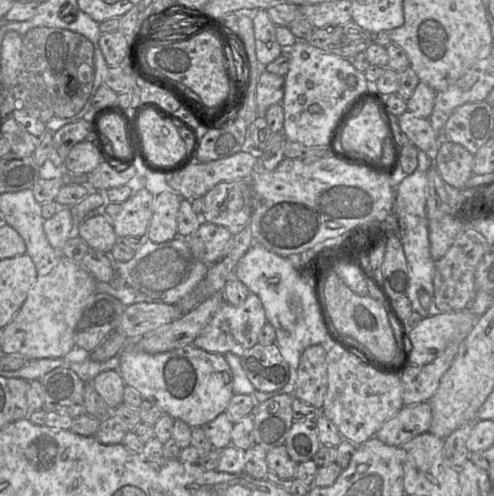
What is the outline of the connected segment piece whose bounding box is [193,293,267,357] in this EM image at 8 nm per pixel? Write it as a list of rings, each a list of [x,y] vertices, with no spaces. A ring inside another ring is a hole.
[[[250,293],[246,300],[237,306],[224,303],[214,314],[193,345],[212,353],[232,352],[241,357],[248,349],[258,343],[258,335],[267,323],[266,314],[260,298]]]

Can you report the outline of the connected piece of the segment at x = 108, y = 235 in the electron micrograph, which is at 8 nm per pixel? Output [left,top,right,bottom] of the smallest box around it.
[75,215,119,253]

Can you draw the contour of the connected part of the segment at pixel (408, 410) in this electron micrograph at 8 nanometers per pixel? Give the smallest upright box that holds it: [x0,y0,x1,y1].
[374,402,432,447]

